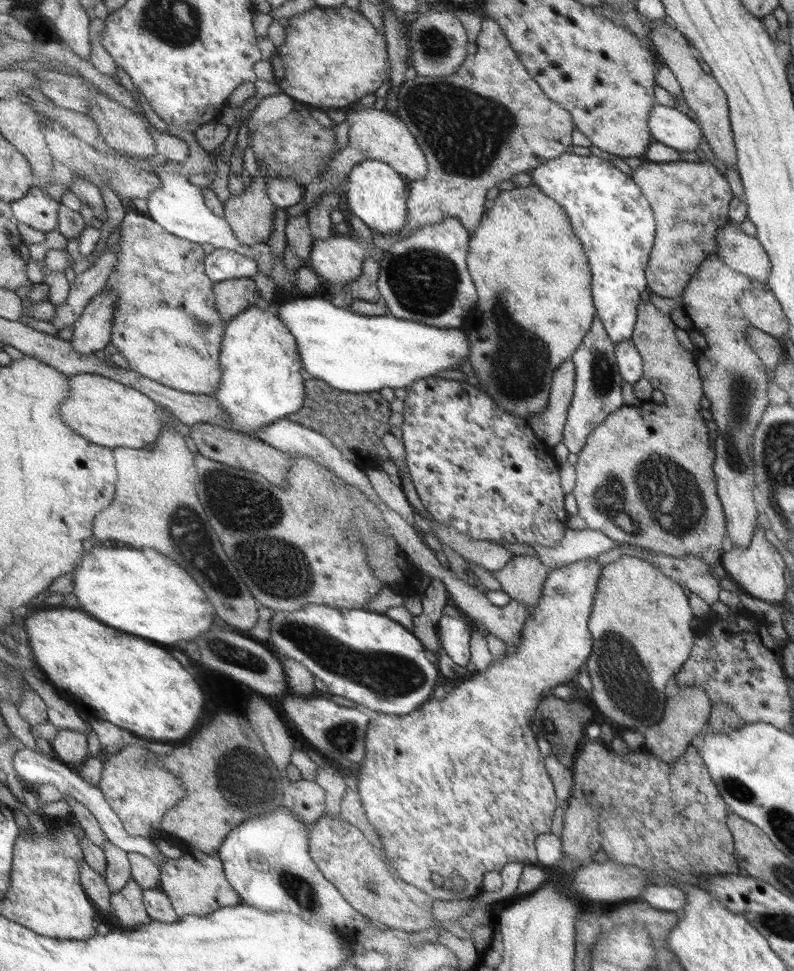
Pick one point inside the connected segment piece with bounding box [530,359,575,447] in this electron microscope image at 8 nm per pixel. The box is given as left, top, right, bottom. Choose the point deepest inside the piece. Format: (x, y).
(548, 426)

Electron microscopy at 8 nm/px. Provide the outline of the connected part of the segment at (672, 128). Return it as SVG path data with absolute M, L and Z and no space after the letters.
M658 105L650 114L649 126L656 142L680 151L696 151L703 132L693 116L679 108Z

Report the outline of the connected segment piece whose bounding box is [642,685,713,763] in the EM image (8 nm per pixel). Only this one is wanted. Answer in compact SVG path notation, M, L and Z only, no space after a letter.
M698 685L679 687L676 695L667 699L665 716L661 722L642 730L645 735L645 749L668 763L676 762L684 755L691 745L690 742L698 736L698 733L707 732L708 718L710 718L712 709L710 697L704 689Z

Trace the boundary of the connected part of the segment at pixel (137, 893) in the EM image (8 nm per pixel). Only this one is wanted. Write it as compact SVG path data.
M131 878L123 892L114 893L112 896L111 904L115 909L115 918L125 930L132 930L151 922L144 907L143 892Z

